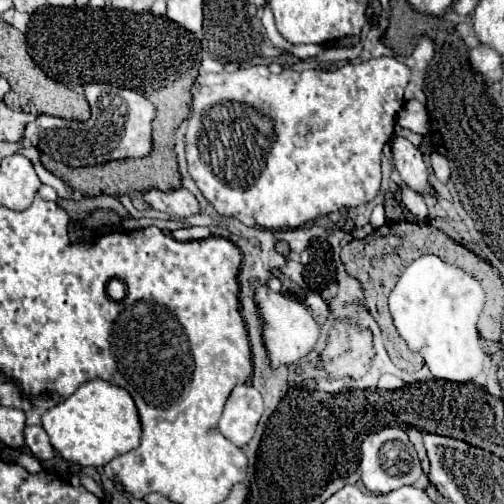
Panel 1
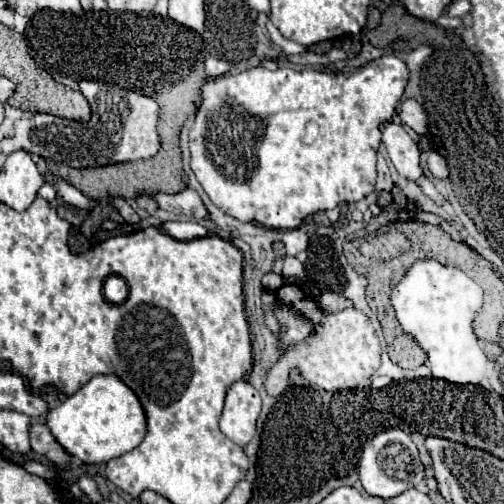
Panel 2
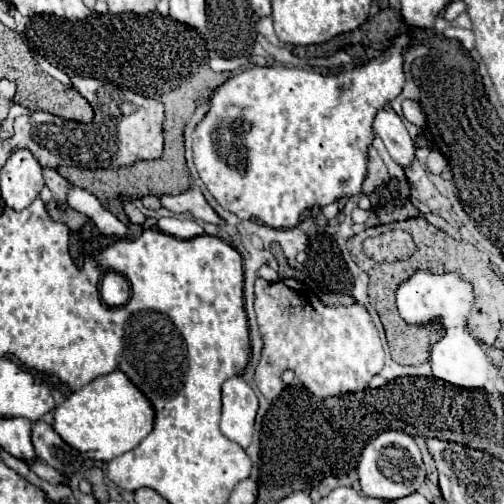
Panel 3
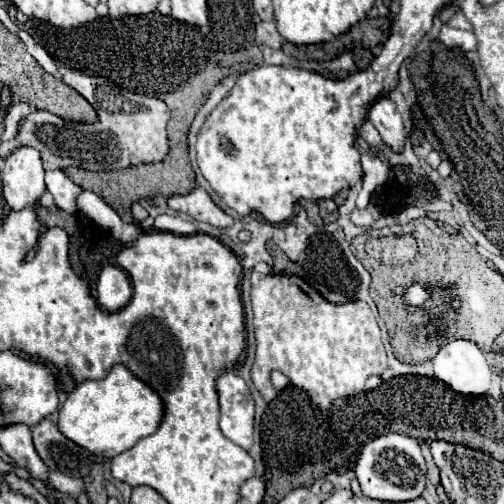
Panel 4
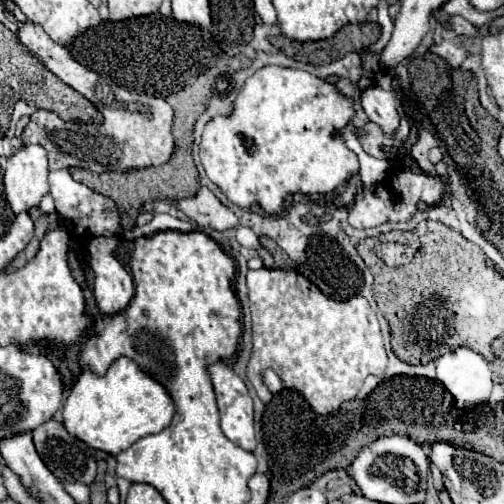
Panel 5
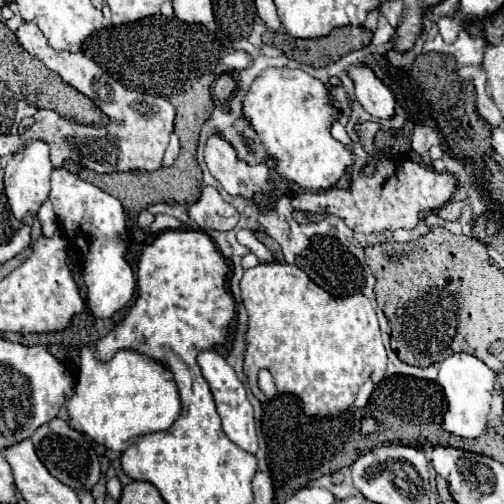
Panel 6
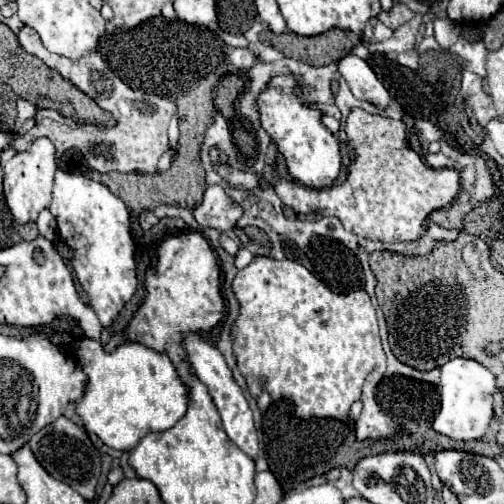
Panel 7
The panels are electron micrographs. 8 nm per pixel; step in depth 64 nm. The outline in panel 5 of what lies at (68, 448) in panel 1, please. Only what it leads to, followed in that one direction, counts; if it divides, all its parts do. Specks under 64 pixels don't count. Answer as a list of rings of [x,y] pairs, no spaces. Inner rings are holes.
[[[124,356],[112,362],[108,372],[100,378],[92,372],[82,372],[62,408],[64,428],[70,436],[112,456],[128,450],[136,440],[164,430],[170,424],[172,414],[174,404],[168,392],[164,392],[164,386],[156,384],[156,380]]]

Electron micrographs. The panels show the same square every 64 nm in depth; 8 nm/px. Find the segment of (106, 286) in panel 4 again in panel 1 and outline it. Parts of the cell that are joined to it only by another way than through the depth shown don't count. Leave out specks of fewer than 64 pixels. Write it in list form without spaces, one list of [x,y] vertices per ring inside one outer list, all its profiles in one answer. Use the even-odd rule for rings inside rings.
[[[110,280],[110,284],[108,284],[108,296],[112,298],[112,300],[122,300],[124,298],[124,282],[122,280]]]

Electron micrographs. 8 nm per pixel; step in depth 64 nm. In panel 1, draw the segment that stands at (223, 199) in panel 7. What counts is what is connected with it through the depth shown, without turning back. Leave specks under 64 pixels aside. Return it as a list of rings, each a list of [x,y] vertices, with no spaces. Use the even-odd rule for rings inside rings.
[[[156,188],[148,190],[142,194],[144,200],[160,212],[166,212],[170,216],[178,216],[178,218],[188,218],[192,214],[198,214],[198,200],[184,188],[178,190],[170,190],[170,192],[160,192]]]

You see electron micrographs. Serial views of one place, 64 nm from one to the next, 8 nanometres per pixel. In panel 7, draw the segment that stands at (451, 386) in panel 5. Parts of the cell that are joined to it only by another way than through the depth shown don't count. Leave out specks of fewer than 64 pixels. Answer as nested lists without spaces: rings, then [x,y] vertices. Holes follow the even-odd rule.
[[[452,358],[442,368],[442,408],[432,424],[432,428],[452,440],[478,440],[482,438],[492,420],[492,404],[494,404],[494,390],[496,390],[496,378],[494,374],[478,364],[472,358]]]

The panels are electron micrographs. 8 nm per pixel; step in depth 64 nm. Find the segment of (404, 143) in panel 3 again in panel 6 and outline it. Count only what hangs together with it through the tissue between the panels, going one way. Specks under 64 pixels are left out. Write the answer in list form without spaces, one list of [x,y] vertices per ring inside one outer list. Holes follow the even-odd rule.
[[[356,66],[350,72],[354,80],[354,96],[362,104],[362,108],[376,120],[390,120],[394,116],[394,94],[388,86],[384,86],[370,68]]]

